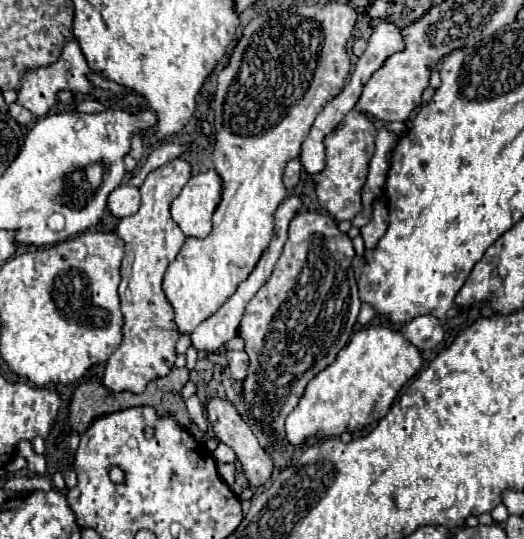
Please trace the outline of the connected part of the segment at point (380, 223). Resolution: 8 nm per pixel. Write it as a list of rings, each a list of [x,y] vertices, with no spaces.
[[[376,200],[374,202],[372,220],[360,230],[360,234],[364,236],[364,244],[366,244],[368,250],[372,250],[378,244],[378,240],[384,236],[386,228],[388,228],[388,210],[386,210],[386,206],[380,200]]]

